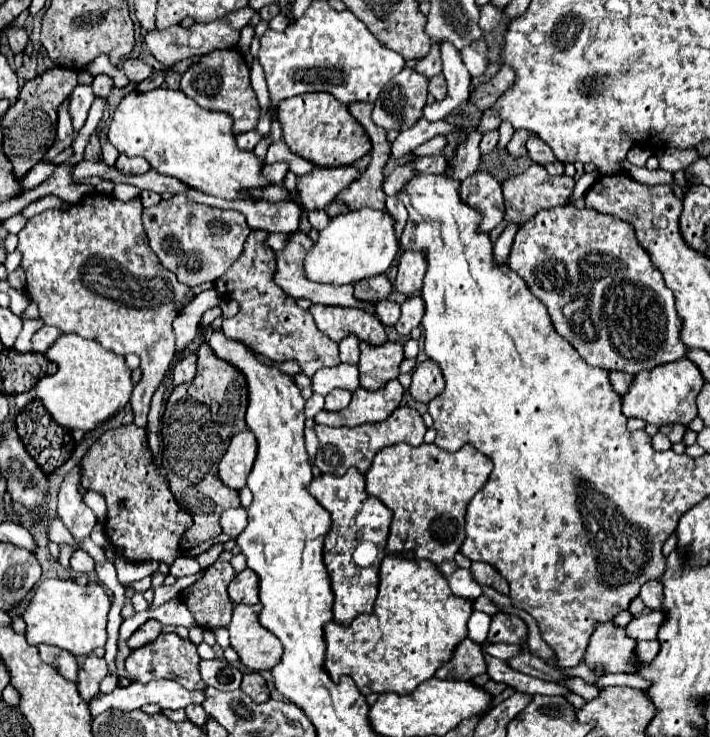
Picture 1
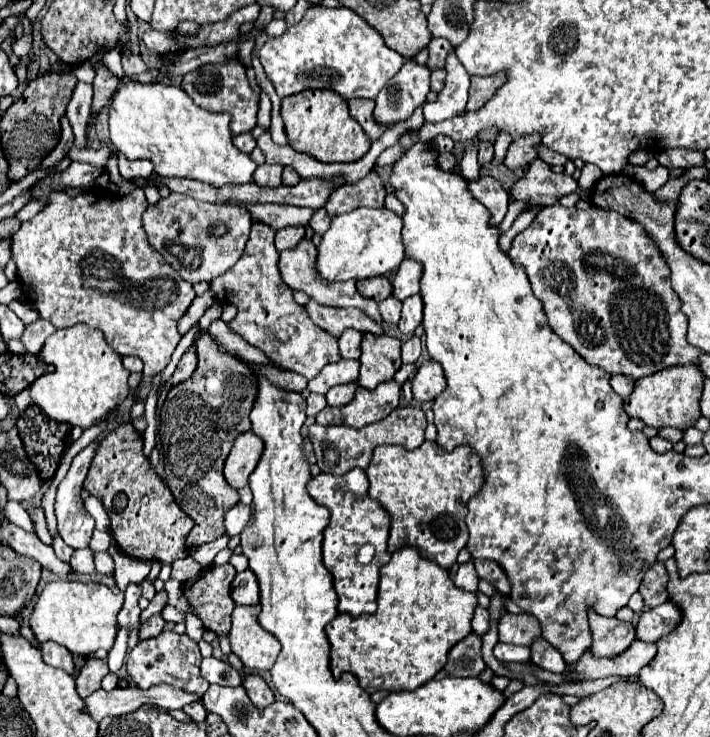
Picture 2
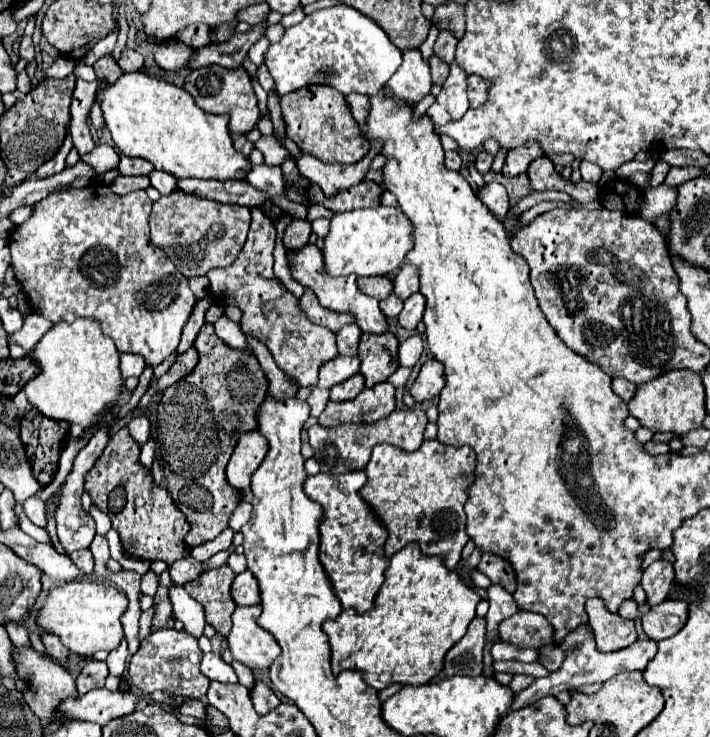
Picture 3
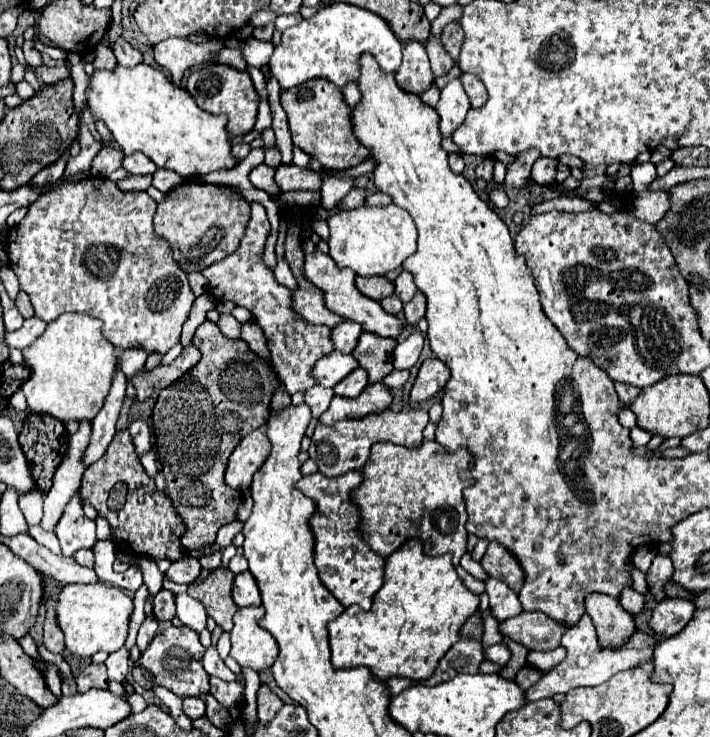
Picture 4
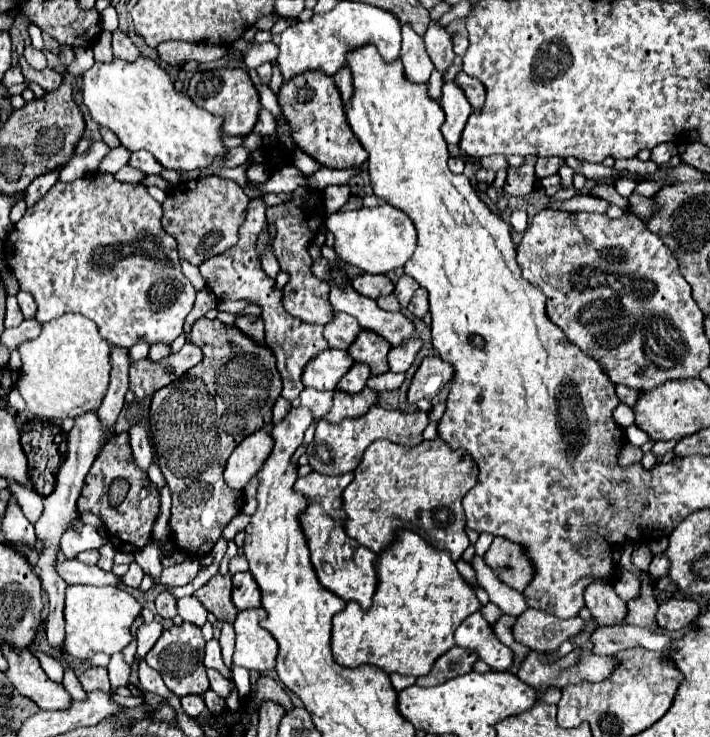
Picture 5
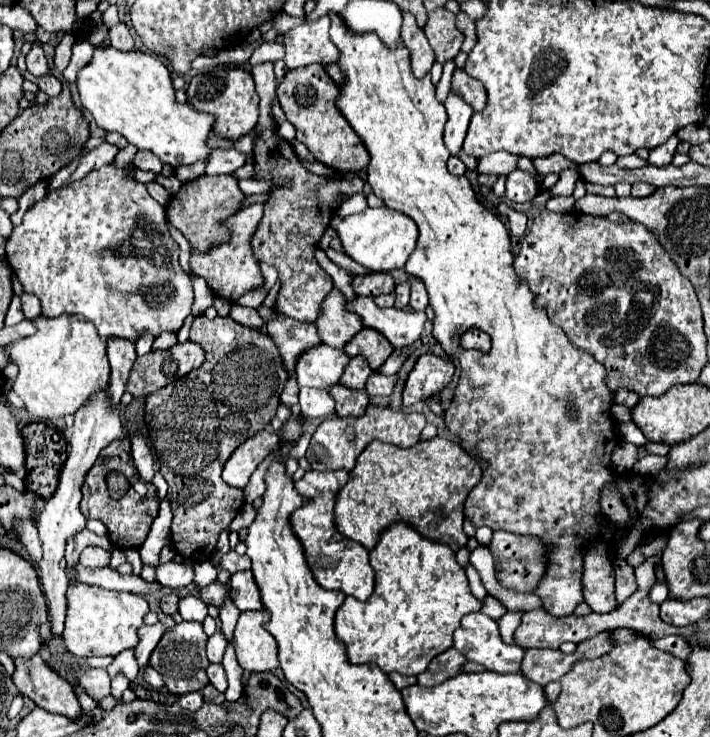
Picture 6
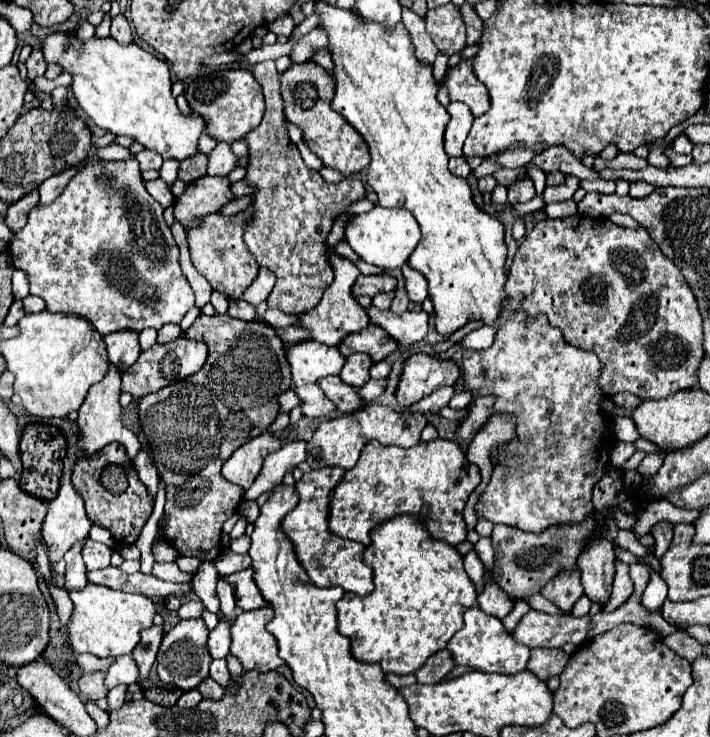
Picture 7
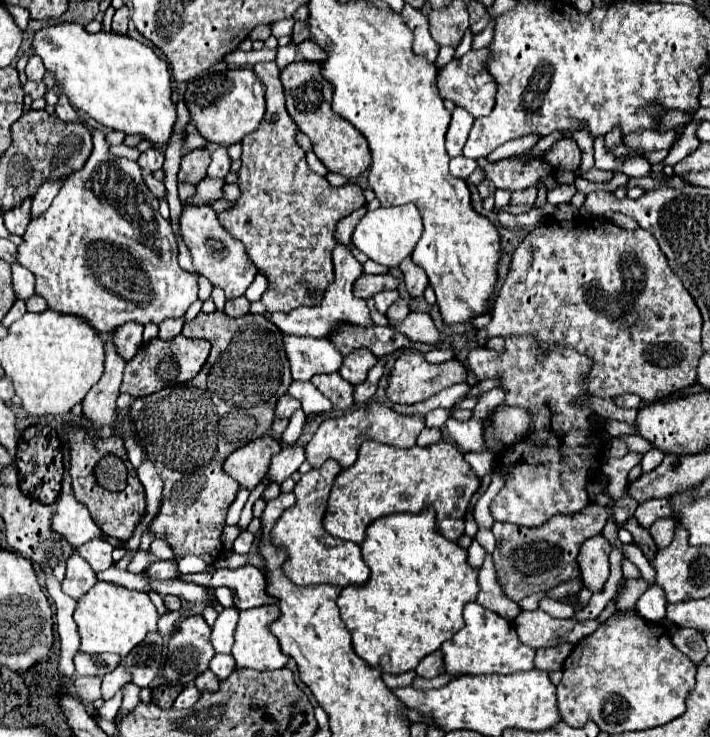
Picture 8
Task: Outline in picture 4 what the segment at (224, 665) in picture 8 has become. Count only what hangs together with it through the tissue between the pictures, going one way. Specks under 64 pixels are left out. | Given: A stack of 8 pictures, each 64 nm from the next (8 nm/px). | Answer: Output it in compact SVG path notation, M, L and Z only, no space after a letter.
M210 676L210 692L218 702L222 702L226 708L230 708L230 706L242 702L244 688L238 682L224 682L216 676Z

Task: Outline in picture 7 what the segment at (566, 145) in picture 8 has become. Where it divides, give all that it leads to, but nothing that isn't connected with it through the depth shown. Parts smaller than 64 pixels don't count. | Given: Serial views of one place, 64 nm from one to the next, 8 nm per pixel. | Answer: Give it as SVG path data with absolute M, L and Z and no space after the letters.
M550 146L546 152L536 154L536 158L532 160L540 170L544 172L564 172L564 174L572 174L580 180L600 180L600 176L596 174L594 168L586 168L580 158L576 158L566 146Z

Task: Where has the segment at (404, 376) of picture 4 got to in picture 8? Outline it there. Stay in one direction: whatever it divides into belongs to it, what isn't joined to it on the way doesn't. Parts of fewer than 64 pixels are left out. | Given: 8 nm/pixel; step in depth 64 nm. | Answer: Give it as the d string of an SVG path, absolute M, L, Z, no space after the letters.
M362 382L354 388L354 404L356 406L362 406L364 402L370 400L370 396L376 392L376 386L374 384L368 384L368 382Z

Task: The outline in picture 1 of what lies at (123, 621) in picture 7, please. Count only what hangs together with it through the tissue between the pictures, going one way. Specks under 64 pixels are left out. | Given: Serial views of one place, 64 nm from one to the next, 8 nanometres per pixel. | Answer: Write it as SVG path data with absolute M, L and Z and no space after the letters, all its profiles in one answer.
M44 580L38 584L34 598L24 614L26 622L26 640L32 646L54 644L74 656L86 656L96 648L104 646L108 640L106 624L108 612L112 608L112 598L102 584L80 586L74 580Z

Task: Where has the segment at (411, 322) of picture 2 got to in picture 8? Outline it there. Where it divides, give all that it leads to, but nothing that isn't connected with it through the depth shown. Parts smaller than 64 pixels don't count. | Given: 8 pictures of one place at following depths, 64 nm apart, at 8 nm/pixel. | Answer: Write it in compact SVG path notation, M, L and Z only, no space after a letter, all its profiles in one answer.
M404 258L402 264L400 264L400 270L404 274L404 284L406 284L406 290L410 292L412 298L418 298L424 294L424 288L428 284L428 276L424 274L424 270L412 262L412 258Z

